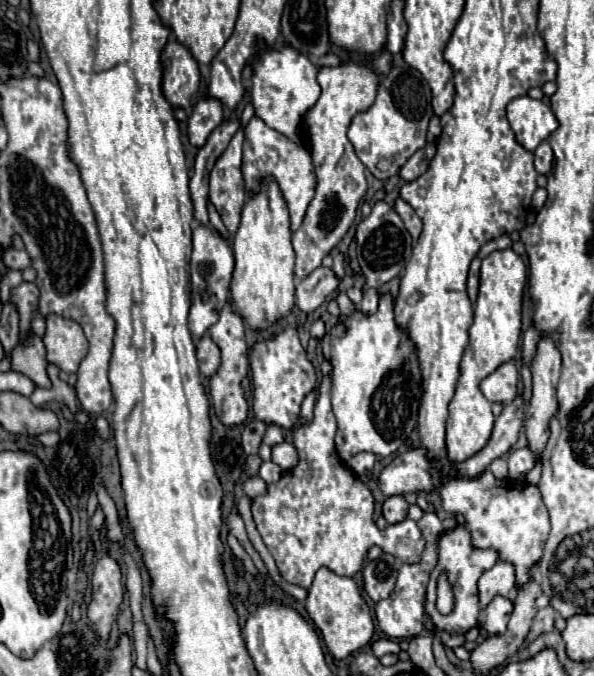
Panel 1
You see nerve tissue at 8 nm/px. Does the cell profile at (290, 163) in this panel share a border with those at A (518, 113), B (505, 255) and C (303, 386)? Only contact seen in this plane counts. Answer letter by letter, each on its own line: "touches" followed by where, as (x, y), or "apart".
A: apart
B: apart
C: apart

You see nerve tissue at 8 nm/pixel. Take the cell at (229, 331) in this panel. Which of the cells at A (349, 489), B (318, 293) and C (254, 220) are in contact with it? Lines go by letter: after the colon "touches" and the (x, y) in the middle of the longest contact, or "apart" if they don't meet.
A: apart
B: apart
C: touches (237, 312)

